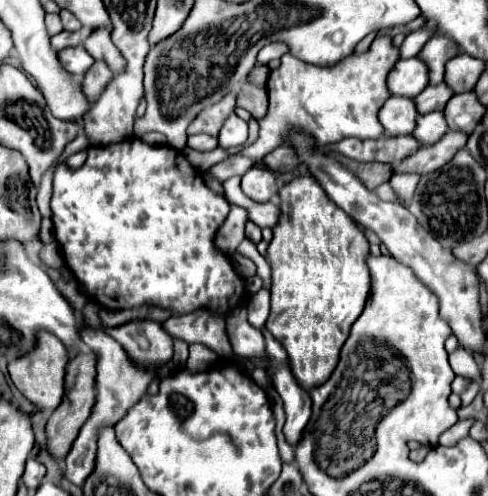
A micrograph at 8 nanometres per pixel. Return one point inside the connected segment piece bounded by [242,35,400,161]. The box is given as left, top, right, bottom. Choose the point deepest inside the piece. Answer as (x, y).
(331, 103)

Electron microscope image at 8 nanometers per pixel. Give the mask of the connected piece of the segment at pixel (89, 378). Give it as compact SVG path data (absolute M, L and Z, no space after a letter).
M78 353L78 357L72 357L68 361L66 377L64 377L64 397L62 397L62 403L56 407L56 411L50 417L48 427L46 427L46 431L50 435L48 449L54 457L64 457L70 451L70 445L74 443L82 425L86 423L86 417L90 417L92 407L94 407L94 397L96 397L94 381L96 381L96 357L94 357L94 353Z

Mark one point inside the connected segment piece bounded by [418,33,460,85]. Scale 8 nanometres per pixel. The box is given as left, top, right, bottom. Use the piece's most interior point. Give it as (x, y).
(439, 49)

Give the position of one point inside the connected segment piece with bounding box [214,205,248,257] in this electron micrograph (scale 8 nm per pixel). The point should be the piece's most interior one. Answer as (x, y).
(230, 235)

